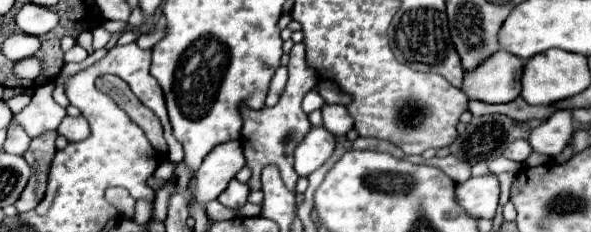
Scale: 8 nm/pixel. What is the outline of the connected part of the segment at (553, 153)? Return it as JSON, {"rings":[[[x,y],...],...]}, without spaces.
{"rings":[[[555,111],[547,121],[531,131],[529,143],[533,151],[547,157],[557,157],[571,143],[573,131],[575,127],[571,111]]]}

